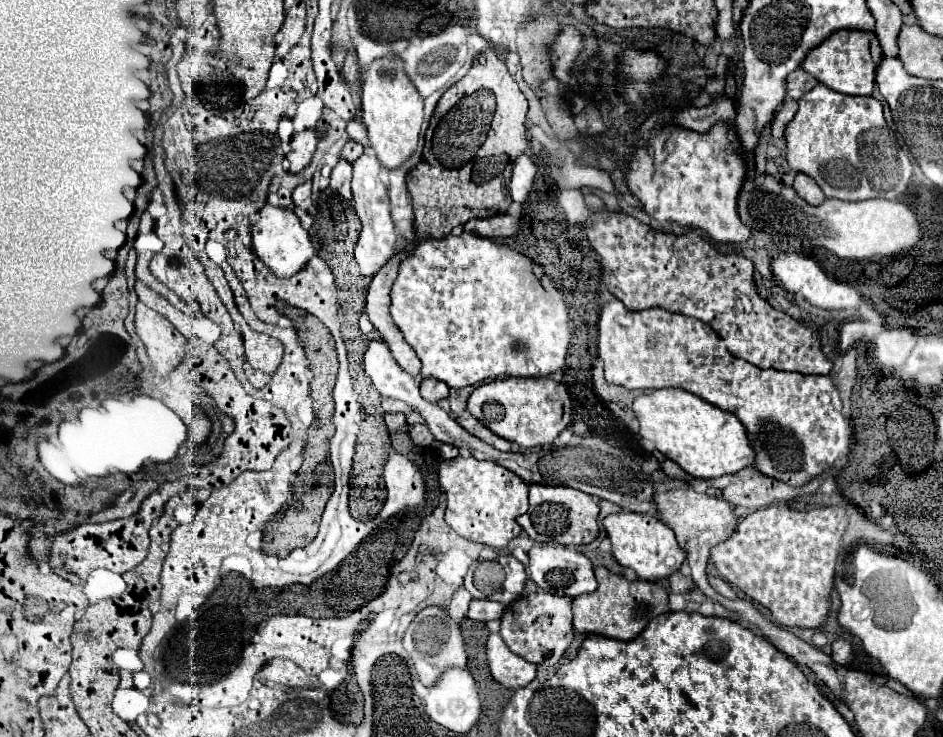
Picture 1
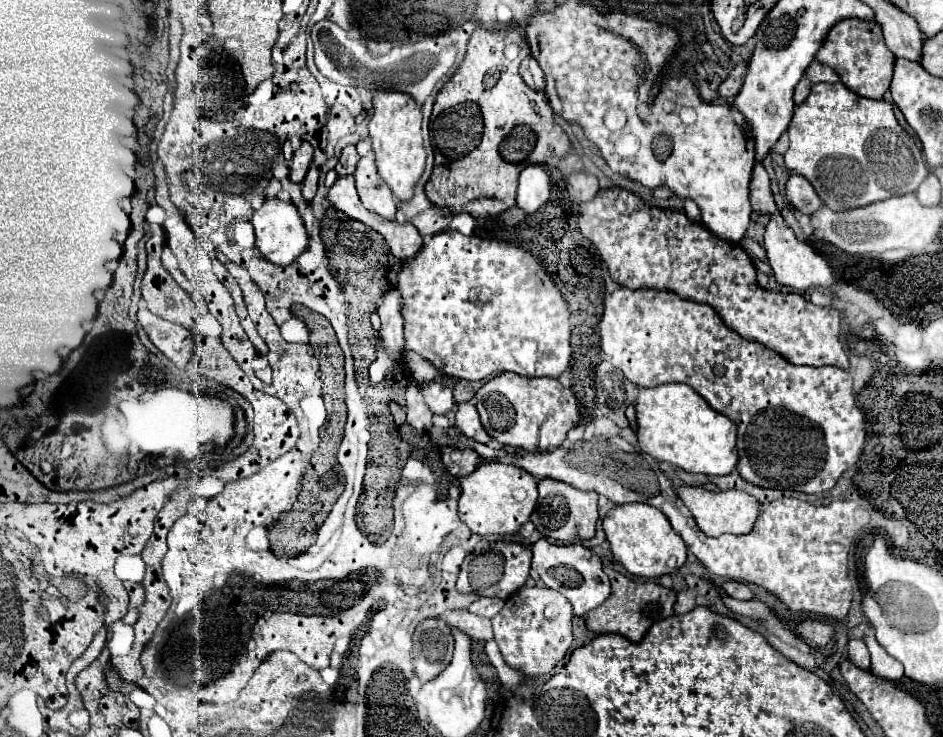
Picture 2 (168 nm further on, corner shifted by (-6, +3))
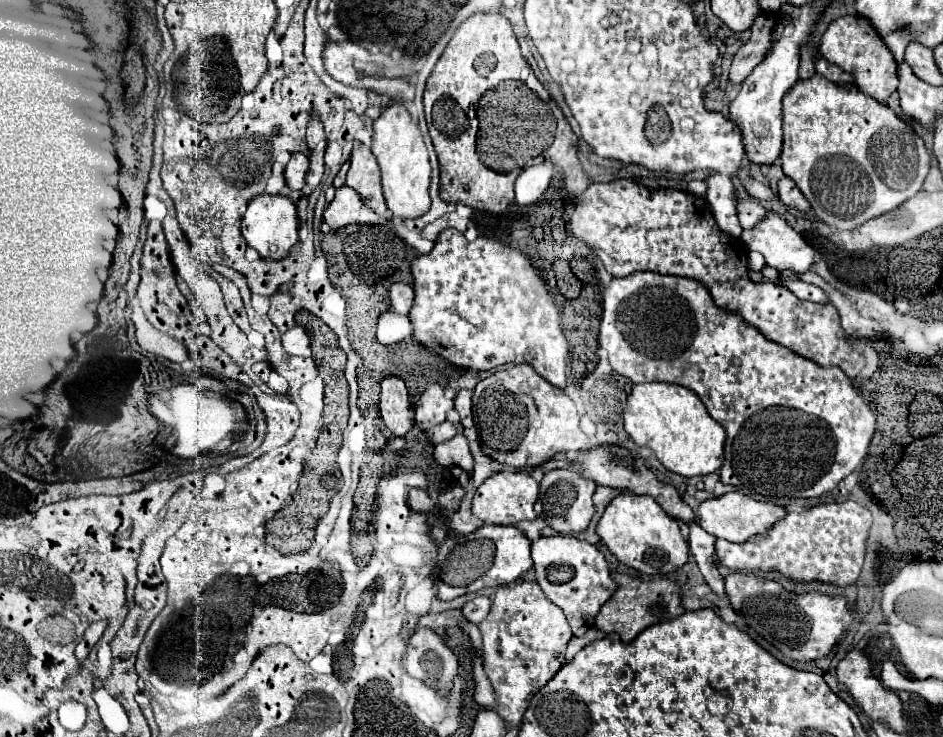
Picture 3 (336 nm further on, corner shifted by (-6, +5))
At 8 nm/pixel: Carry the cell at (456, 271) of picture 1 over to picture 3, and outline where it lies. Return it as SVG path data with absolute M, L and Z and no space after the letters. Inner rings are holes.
M444 229L436 239L434 249L412 261L412 277L412 289L416 295L410 309L412 337L422 347L458 367L476 371L490 371L508 363L528 363L548 383L560 389L566 387L570 349L560 327L560 311L524 253L504 247L490 237L478 237L470 243L460 231Z

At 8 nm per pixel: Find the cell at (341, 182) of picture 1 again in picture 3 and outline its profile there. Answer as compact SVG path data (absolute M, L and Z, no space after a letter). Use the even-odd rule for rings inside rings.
M342 185L336 189L336 197L324 211L324 221L330 225L330 229L340 229L350 223L366 223L366 225L388 225L390 219L376 215L370 211L370 207L364 205L358 191L354 191L348 185Z

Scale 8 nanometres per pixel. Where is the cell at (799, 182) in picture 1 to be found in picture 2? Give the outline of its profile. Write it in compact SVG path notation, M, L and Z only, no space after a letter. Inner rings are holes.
M792 173L786 181L786 195L792 207L802 211L804 215L812 215L822 207L820 197L814 193L814 189L808 185L808 181L796 173Z

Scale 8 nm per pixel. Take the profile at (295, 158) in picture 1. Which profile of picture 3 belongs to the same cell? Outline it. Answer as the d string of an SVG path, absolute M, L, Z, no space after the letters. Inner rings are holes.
M294 153L294 155L290 157L290 161L288 161L288 165L286 165L286 171L284 171L286 185L288 185L290 189L302 189L308 167L310 167L308 155L304 155L304 153Z

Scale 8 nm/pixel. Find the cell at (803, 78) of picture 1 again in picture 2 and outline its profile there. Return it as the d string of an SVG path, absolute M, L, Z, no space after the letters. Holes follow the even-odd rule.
M812 61L812 65L806 69L806 77L812 83L838 83L840 81L838 73L820 61Z

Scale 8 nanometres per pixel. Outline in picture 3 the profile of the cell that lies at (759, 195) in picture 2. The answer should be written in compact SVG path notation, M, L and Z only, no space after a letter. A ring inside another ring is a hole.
M770 213L752 231L744 231L742 241L750 251L762 253L766 263L778 271L790 269L802 275L814 265L814 249L780 215Z

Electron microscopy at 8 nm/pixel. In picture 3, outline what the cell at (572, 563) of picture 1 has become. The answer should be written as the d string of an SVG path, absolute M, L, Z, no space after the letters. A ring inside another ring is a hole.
M554 535L540 537L532 543L532 559L538 585L542 587L542 591L546 591L546 597L564 611L572 633L576 637L582 637L594 625L594 617L600 607L616 591L616 583L610 577L604 555L588 541L568 535Z

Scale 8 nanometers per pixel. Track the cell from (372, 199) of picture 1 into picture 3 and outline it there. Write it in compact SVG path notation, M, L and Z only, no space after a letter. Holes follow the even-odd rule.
M356 145L350 155L350 169L346 185L360 191L366 205L378 215L386 215L388 207L380 187L380 167L366 145Z

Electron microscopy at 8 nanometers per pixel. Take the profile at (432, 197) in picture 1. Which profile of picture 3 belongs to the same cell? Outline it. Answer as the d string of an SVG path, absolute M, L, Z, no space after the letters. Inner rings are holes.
M466 127L462 135L446 135L446 139L442 139L442 135L430 137L440 163L440 197L444 201L470 205L488 213L504 213L514 203L514 181L518 173L498 173L480 161L478 127Z

